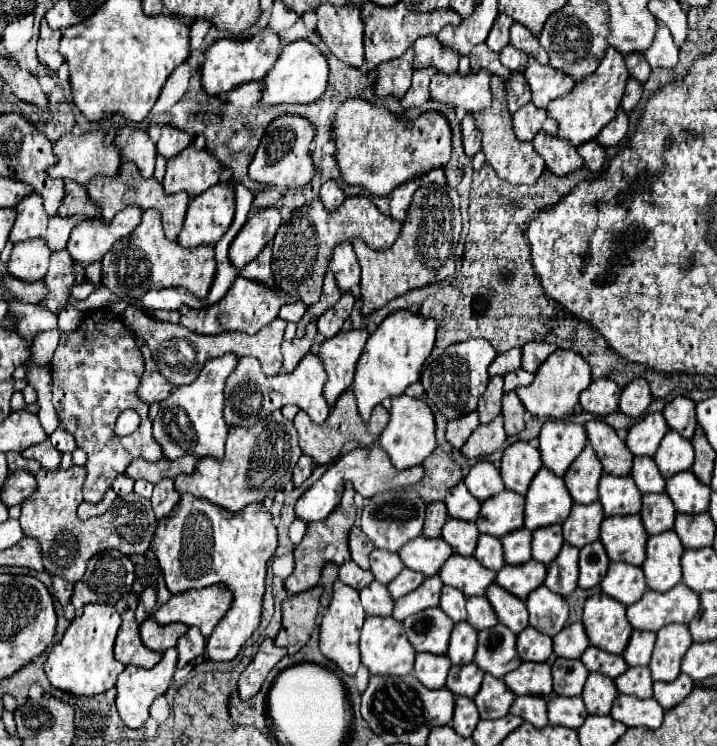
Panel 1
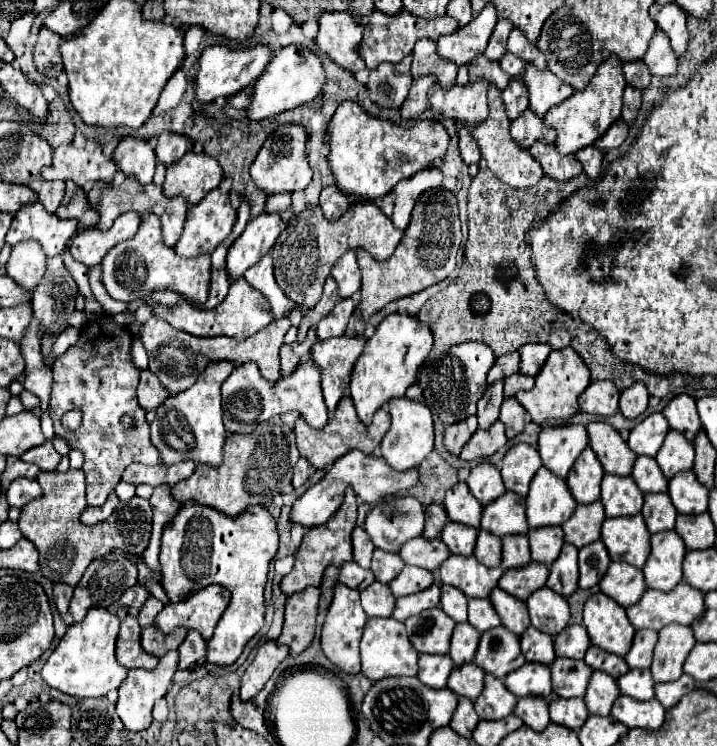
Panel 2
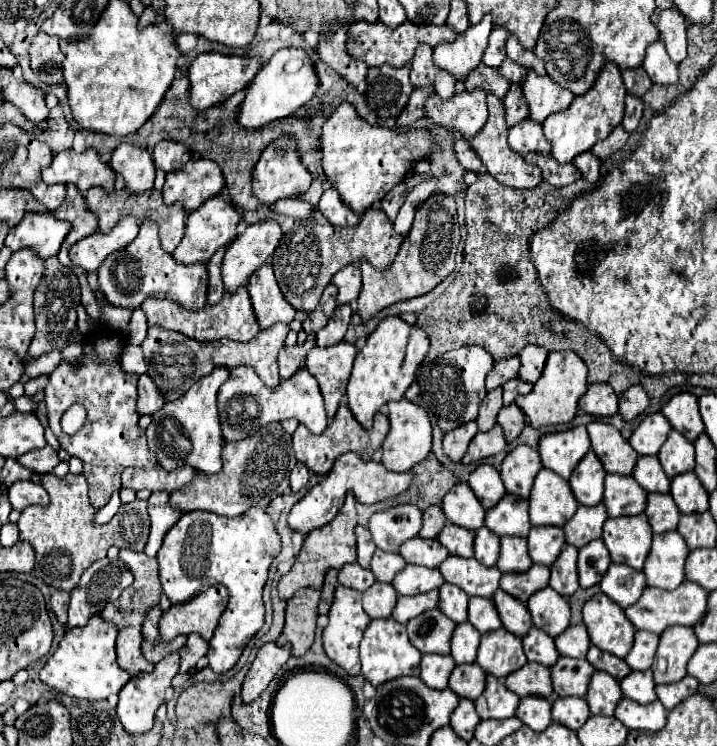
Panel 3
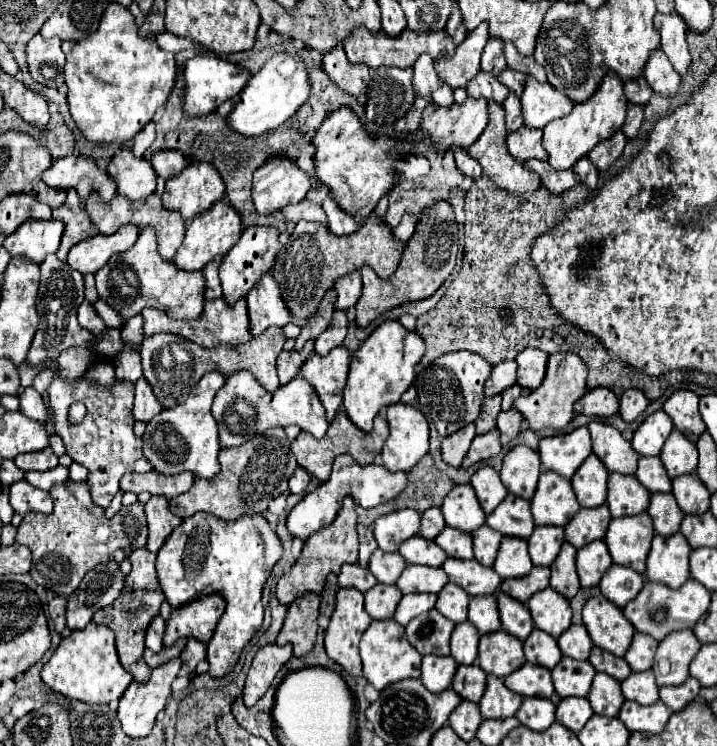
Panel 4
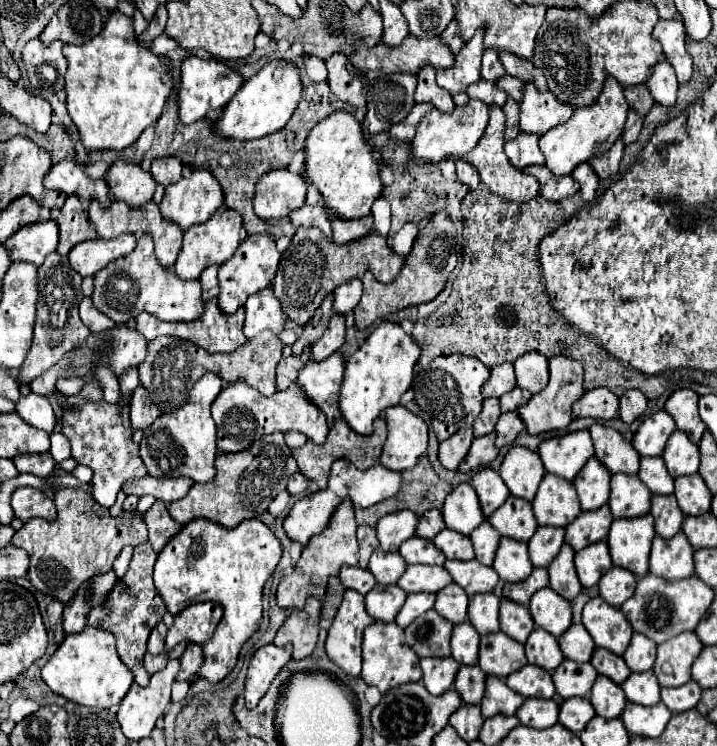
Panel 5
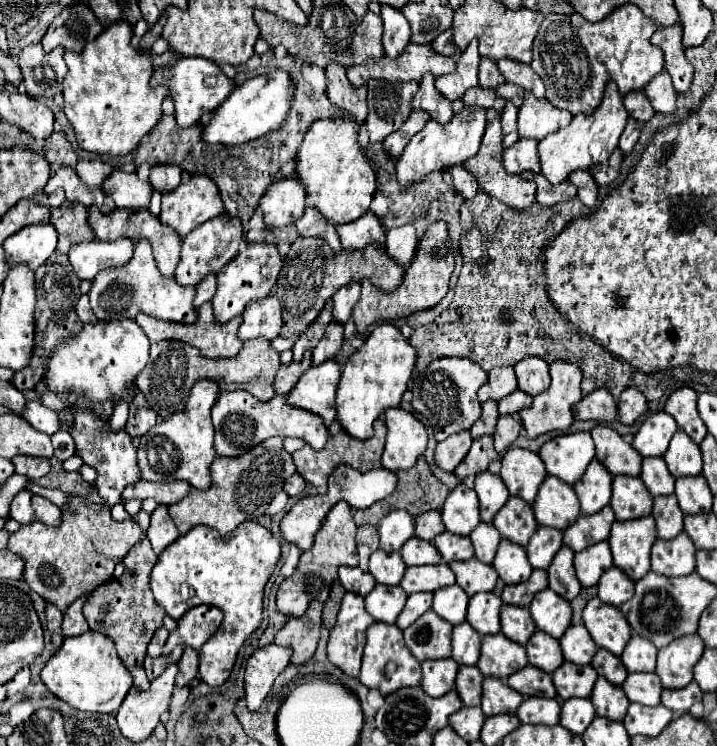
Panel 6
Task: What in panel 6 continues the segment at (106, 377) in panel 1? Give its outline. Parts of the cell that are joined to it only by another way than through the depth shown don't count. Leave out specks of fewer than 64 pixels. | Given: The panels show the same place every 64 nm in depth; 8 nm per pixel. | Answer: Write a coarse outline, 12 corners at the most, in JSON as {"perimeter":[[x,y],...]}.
{"perimeter":[[74,408],[76,454],[96,470],[96,490],[114,506],[140,480],[126,428]]}

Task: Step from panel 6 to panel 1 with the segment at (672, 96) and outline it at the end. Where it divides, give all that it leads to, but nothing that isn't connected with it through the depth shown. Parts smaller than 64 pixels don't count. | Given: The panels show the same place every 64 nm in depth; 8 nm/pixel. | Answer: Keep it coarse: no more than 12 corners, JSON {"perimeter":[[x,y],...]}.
{"perimeter":[[664,24],[644,52],[652,68],[674,68],[678,46]]}

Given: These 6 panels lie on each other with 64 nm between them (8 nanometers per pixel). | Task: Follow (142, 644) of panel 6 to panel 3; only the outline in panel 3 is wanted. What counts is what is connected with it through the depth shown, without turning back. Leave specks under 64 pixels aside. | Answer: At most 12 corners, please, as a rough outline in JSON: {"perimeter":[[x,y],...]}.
{"perimeter":[[121,549],[134,584],[100,614],[116,622],[118,664],[152,672],[140,650],[144,612],[160,602],[156,560]]}

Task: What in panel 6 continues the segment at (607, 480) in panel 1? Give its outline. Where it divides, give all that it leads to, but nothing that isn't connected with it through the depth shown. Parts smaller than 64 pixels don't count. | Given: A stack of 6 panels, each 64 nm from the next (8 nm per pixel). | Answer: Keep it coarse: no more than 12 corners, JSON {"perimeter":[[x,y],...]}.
{"perimeter":[[614,476],[610,506],[616,520],[652,512],[638,476]]}

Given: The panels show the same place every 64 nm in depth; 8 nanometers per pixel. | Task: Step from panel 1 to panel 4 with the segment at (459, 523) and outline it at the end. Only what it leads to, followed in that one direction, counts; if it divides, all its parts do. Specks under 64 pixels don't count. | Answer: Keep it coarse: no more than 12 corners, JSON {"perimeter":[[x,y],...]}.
{"perimeter":[[446,526],[436,544],[452,558],[474,558],[472,534]]}

